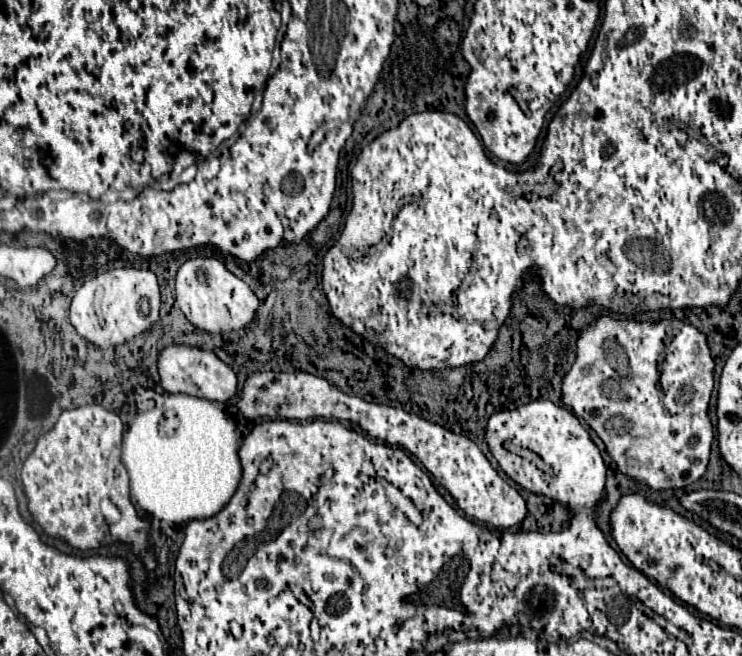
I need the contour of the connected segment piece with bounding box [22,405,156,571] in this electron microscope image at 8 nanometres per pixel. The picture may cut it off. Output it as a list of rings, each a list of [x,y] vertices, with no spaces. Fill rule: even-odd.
[[[102,405],[68,409],[60,415],[56,427],[38,439],[36,449],[24,461],[22,485],[28,507],[46,533],[64,539],[76,549],[96,549],[102,541],[128,541],[136,553],[142,553],[146,567],[152,571],[156,561],[148,551],[148,523],[138,519],[130,503],[128,473],[120,461],[120,443],[122,421],[116,413],[106,411]],[[106,497],[122,513],[122,519],[112,529],[100,513],[100,501]]]

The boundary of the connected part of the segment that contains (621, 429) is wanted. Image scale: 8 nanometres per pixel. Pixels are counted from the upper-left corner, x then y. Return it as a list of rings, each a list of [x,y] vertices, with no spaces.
[[[598,317],[596,323],[590,325],[588,329],[584,329],[578,337],[576,363],[572,365],[572,369],[566,373],[566,377],[562,381],[562,403],[568,409],[572,409],[572,413],[578,419],[582,419],[590,429],[596,431],[596,435],[604,441],[606,451],[608,451],[610,459],[614,461],[614,465],[618,467],[620,473],[648,485],[654,491],[684,489],[704,475],[706,465],[708,465],[710,445],[714,441],[714,429],[712,429],[712,423],[710,423],[710,417],[708,417],[708,403],[710,403],[710,395],[712,395],[712,389],[714,389],[712,371],[714,371],[714,361],[710,357],[706,337],[692,325],[686,325],[686,323],[676,321],[676,319],[666,319],[666,321],[660,321],[660,323],[638,323],[638,321],[616,321],[612,317]]]

